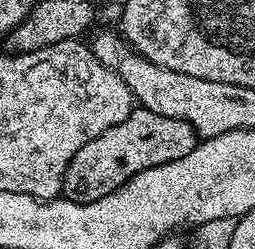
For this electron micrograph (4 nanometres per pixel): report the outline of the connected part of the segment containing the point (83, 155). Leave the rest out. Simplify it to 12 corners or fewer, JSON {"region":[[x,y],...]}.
{"region":[[132,109],[69,160],[62,197],[101,200],[193,152],[185,120]]}

